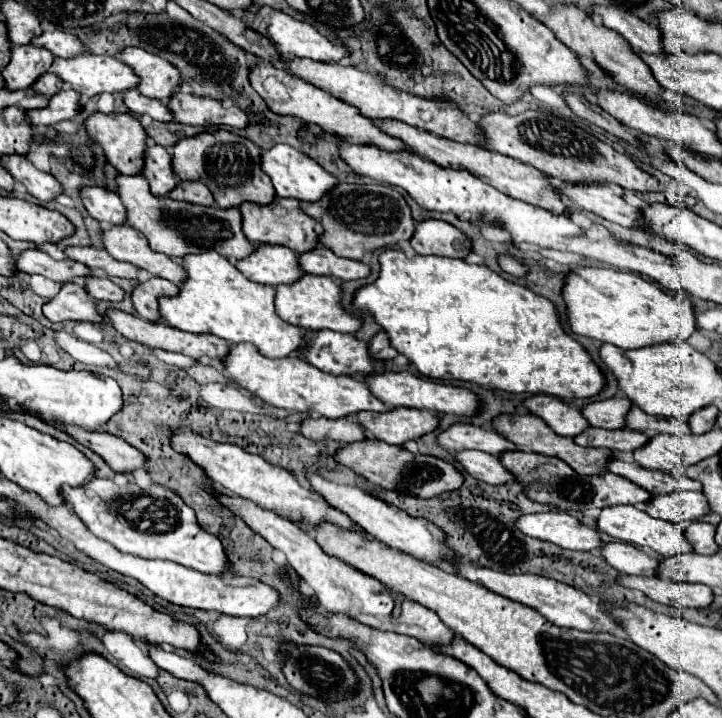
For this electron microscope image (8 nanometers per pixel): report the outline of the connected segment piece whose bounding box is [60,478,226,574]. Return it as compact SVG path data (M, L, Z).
M92 478L80 488L64 486L60 496L94 536L114 544L120 552L154 560L174 560L206 574L226 572L226 554L222 554L218 538L200 528L194 510L168 486L150 484L142 490L134 482L116 486L114 480Z

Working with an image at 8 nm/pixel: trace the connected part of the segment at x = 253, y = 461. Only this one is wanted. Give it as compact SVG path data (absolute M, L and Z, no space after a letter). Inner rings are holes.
M178 428L170 436L170 446L178 452L190 458L196 466L200 466L214 484L220 484L226 492L234 496L242 496L246 500L254 500L256 504L262 504L262 508L274 508L274 512L286 516L288 520L298 520L298 516L306 516L310 524L314 520L334 520L334 524L342 524L342 528L354 528L362 532L356 524L350 524L348 516L342 516L342 512L334 512L334 508L326 508L326 502L320 500L320 496L314 496L308 488L304 488L288 470L282 470L278 466L272 466L258 454L248 454L236 444L220 444L210 438L200 436L192 428Z

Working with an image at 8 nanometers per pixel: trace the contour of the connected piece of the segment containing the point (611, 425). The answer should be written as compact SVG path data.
M616 396L610 400L600 400L588 404L582 414L586 414L586 420L594 428L606 428L606 430L618 430L626 428L626 414L630 412L632 402L624 396Z

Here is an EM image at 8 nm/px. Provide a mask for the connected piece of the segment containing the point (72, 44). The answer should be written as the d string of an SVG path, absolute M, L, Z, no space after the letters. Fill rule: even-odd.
M44 32L42 36L34 38L36 46L42 46L46 50L50 50L54 56L58 58L74 58L82 52L88 52L88 48L70 32Z

